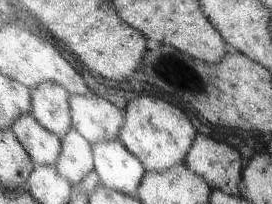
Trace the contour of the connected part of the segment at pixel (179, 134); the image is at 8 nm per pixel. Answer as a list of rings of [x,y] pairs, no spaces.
[[[137,96],[127,103],[124,111],[124,123],[118,138],[132,155],[142,161],[145,171],[161,172],[174,167],[176,163],[184,163],[196,131],[181,109],[158,97]]]

